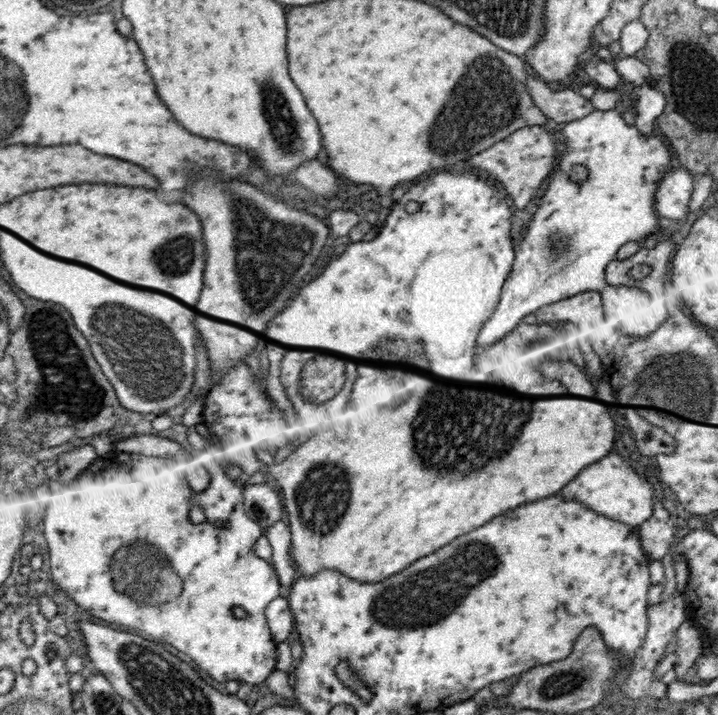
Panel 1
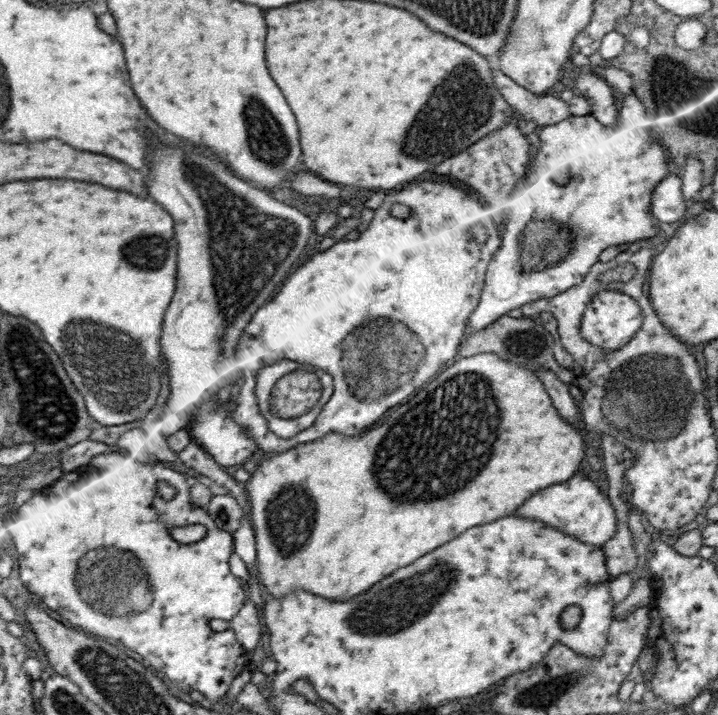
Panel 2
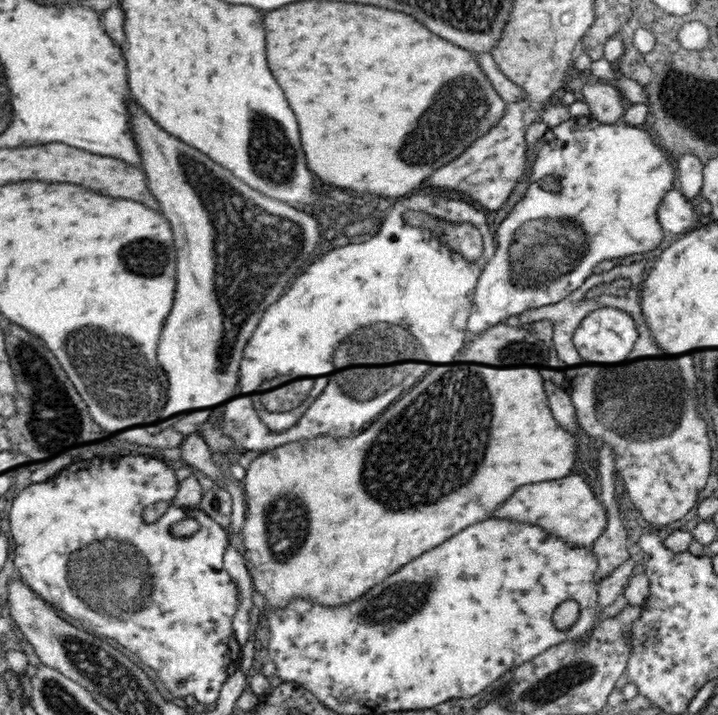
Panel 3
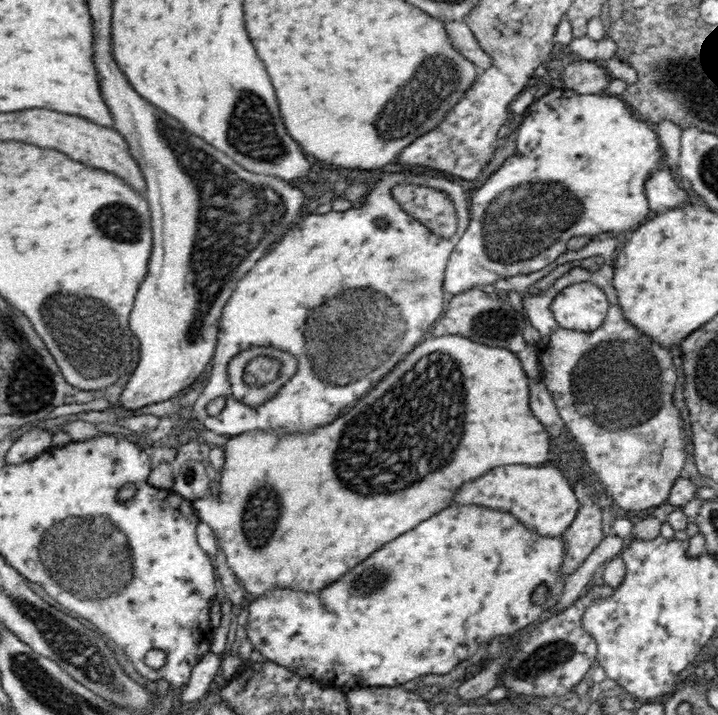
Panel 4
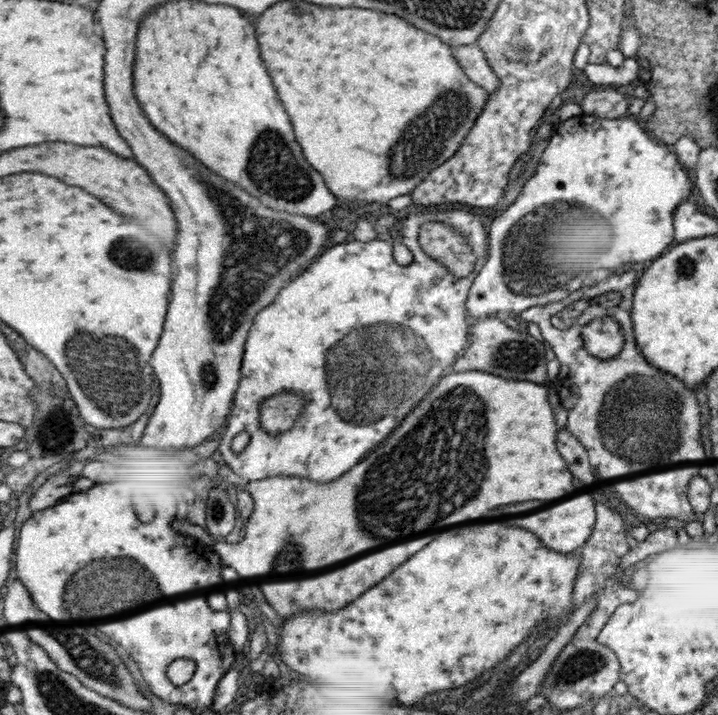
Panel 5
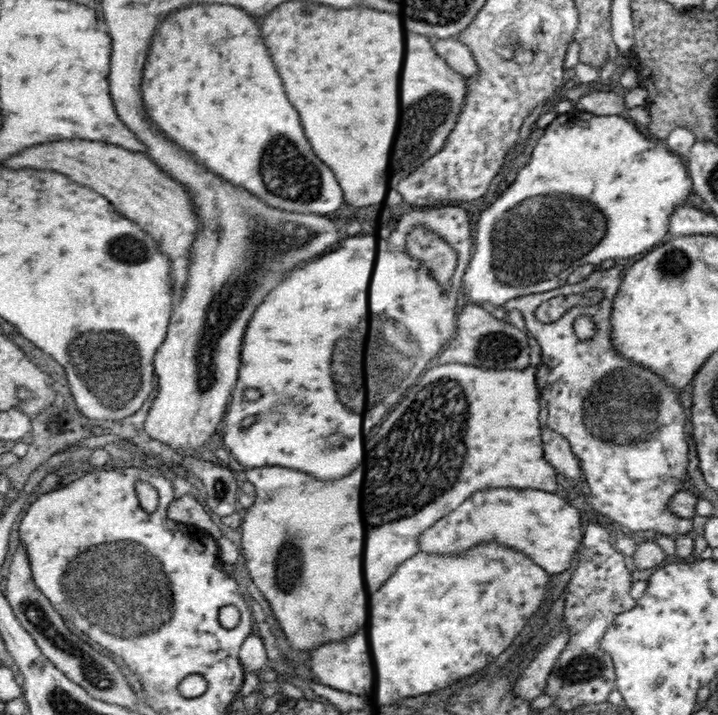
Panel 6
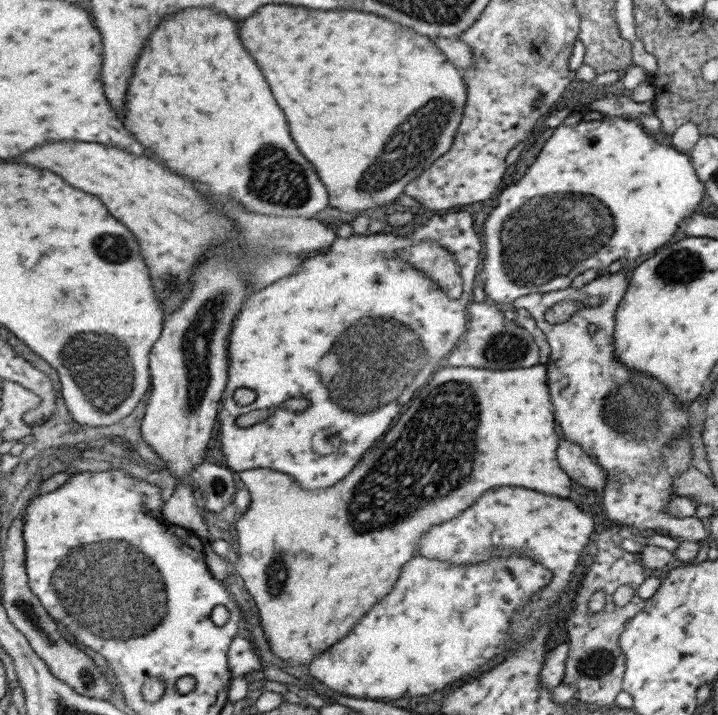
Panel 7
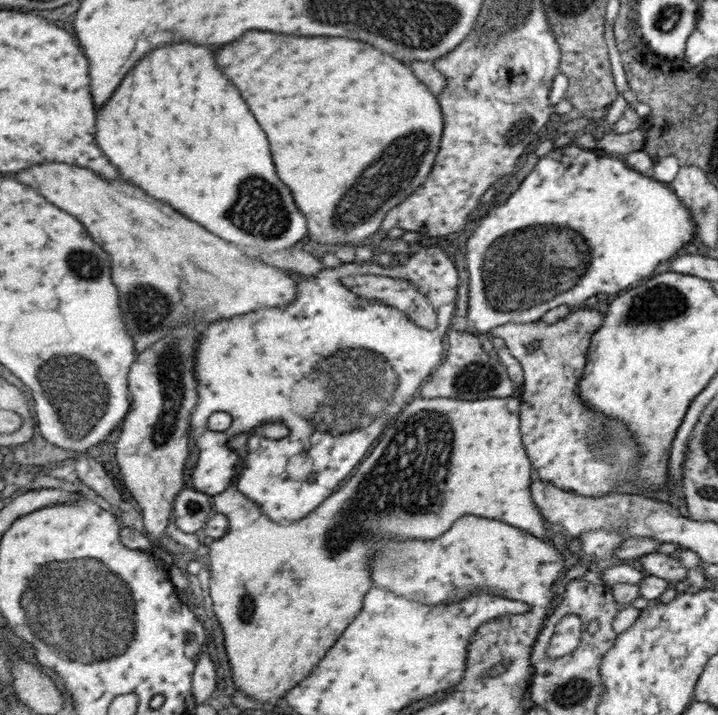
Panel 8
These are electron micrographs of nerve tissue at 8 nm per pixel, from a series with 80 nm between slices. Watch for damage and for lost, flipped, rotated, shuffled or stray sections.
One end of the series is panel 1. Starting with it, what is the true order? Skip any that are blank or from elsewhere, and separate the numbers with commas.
1, 2, 3, 4, 5, 6, 7, 8

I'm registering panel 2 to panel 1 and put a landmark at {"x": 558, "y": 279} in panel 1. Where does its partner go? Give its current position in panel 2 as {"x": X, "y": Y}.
{"x": 543, "y": 276}

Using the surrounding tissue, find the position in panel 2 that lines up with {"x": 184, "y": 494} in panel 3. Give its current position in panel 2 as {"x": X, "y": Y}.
{"x": 188, "y": 499}

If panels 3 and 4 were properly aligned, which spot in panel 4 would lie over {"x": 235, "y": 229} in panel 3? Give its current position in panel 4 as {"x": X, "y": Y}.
{"x": 214, "y": 197}

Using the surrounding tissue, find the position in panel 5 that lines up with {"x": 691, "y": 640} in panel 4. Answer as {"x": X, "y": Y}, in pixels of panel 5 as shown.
{"x": 716, "y": 651}

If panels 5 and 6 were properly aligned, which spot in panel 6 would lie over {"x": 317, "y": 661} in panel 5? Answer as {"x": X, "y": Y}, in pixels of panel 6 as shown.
{"x": 332, "y": 675}

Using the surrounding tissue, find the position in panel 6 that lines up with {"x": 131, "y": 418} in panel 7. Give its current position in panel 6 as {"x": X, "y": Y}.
{"x": 136, "y": 418}

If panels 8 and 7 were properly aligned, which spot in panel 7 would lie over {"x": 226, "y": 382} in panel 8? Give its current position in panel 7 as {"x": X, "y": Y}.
{"x": 249, "y": 359}

